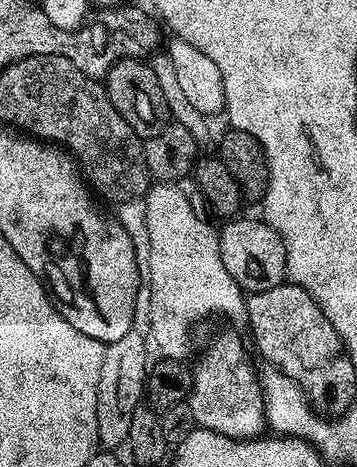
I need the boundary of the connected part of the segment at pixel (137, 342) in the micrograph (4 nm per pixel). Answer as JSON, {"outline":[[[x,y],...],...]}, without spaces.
{"outline":[[[131,331],[124,339],[106,346],[104,367],[100,367],[98,394],[94,397],[94,423],[96,441],[103,450],[118,451],[128,442],[128,431],[132,431],[132,415],[143,404],[142,392],[148,386],[148,341],[141,332]]]}

